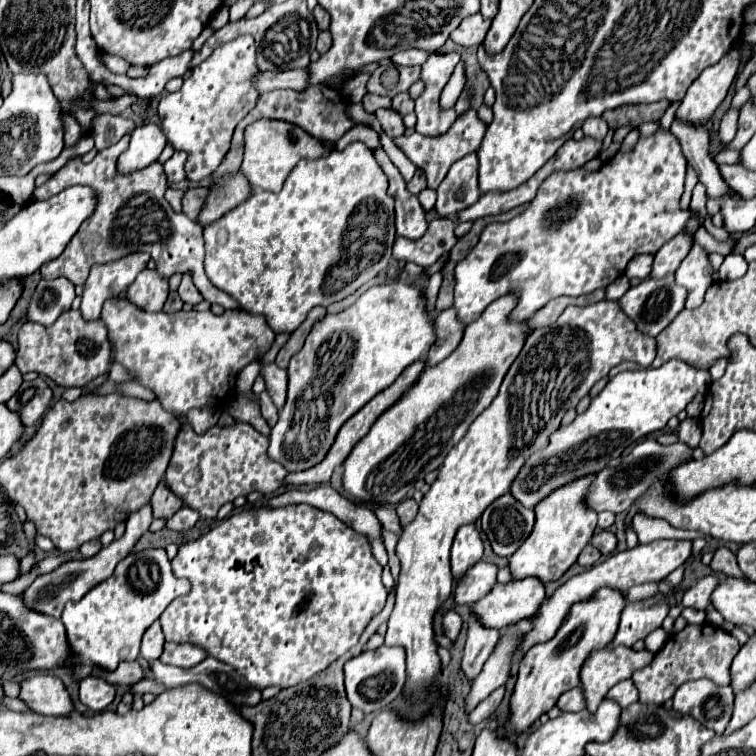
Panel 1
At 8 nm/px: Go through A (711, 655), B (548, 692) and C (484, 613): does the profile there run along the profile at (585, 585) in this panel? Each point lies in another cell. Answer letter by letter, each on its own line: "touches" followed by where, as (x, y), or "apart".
A: apart
B: touches (570, 608)
C: touches (539, 608)

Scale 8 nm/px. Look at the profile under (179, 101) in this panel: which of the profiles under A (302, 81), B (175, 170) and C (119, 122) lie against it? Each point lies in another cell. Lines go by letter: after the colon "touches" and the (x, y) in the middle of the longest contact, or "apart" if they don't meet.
A: touches (255, 83)
B: touches (184, 162)
C: apart

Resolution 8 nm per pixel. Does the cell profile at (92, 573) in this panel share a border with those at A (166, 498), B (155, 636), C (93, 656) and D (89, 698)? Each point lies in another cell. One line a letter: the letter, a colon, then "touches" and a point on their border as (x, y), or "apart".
A: touches (151, 510)
B: apart
C: touches (94, 586)
D: apart

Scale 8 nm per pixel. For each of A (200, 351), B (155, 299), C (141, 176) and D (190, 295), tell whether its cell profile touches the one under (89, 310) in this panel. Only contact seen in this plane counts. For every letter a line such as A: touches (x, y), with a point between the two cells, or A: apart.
A: touches (105, 301)
B: touches (133, 281)
C: touches (116, 260)
D: apart

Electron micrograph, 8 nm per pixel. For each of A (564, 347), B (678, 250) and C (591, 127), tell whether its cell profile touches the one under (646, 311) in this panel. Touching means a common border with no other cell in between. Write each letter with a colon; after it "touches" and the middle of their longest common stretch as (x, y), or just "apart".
A: touches (634, 321)
B: touches (662, 276)
C: apart

